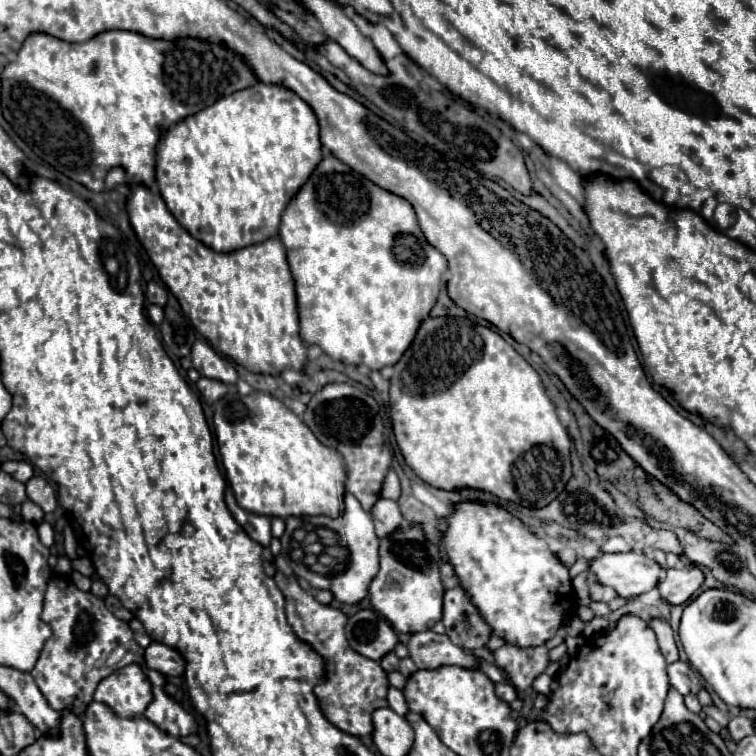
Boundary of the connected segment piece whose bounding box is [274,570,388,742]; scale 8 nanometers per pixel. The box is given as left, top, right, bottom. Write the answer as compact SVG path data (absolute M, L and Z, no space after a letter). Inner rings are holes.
M276 570L274 580L278 588L282 590L286 598L286 616L292 630L298 634L300 640L308 642L318 654L324 656L326 662L326 680L324 684L316 686L316 696L320 700L324 716L340 730L364 738L364 742L370 742L374 724L372 724L372 712L376 708L386 706L386 692L388 692L388 678L382 670L382 666L370 658L360 656L358 652L350 650L350 644L346 642L344 626L346 626L346 614L338 612L338 608L320 604L314 596L306 594L298 582L296 576L284 576L280 570Z

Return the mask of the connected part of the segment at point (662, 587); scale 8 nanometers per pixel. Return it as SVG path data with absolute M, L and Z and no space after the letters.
M668 568L664 576L658 580L658 592L664 602L668 604L684 604L704 582L704 574L700 568L686 568L686 570L676 570Z

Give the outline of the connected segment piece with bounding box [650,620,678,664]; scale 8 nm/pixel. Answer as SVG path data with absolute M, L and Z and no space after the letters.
M652 620L650 622L652 630L658 636L658 644L660 644L660 652L664 654L666 662L672 664L678 660L678 648L676 648L676 640L674 640L674 632L670 628L670 624L666 620Z

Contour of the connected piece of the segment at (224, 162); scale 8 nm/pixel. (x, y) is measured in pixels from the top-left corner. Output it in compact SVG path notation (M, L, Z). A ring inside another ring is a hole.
M256 82L170 126L156 154L156 182L168 210L204 246L234 252L278 232L286 204L322 160L312 108L284 86Z

